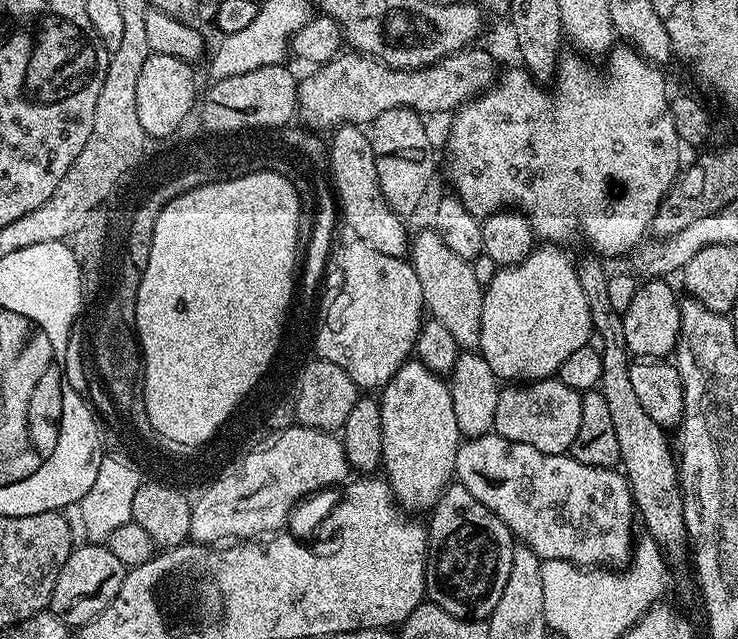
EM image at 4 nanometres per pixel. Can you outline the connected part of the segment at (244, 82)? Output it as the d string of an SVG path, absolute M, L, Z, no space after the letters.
M284 64L262 66L258 70L250 70L250 74L234 74L234 78L217 80L211 86L213 88L205 96L203 93L199 112L207 116L207 122L212 128L226 128L230 132L245 130L244 128L275 130L291 125L298 112L298 81Z

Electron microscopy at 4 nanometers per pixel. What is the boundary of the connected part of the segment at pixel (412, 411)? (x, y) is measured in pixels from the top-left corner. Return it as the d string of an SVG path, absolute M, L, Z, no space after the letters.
M409 358L378 399L382 414L382 468L388 471L386 479L392 495L405 513L427 513L435 509L444 489L453 483L456 455L462 443L449 381L431 372L421 360Z

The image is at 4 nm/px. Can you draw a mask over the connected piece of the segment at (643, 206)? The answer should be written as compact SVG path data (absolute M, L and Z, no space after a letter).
M616 46L607 53L608 73L605 76L591 68L588 65L591 63L583 55L571 55L561 55L550 94L544 89L547 87L532 79L527 68L517 66L509 72L501 71L491 87L456 109L451 117L452 129L448 132L448 176L452 179L451 191L456 199L462 202L462 206L466 206L466 210L470 210L470 214L474 214L477 218L492 216L495 212L515 210L521 212L530 222L533 233L539 239L541 236L540 240L549 245L568 246L571 240L579 238L581 232L585 242L593 248L589 248L593 253L604 258L620 256L623 252L626 254L635 249L649 235L647 232L652 228L652 219L655 218L660 203L664 201L664 195L671 190L673 182L682 171L682 163L680 164L682 142L678 138L678 130L674 130L674 118L670 114L670 91L668 92L668 84L660 73L663 71L631 46Z

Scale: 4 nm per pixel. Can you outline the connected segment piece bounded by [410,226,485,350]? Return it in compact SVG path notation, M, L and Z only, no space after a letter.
M432 226L411 237L410 263L418 274L424 307L430 313L431 319L442 322L442 326L446 326L446 330L454 334L454 342L458 342L461 350L479 349L485 285L475 277L472 264L458 258L458 254L454 254L454 250L450 250L450 246L442 242Z

